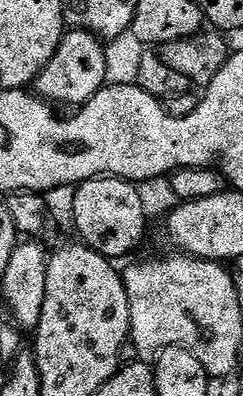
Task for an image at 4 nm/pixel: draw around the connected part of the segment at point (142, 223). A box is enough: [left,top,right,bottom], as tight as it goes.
[73,175,146,259]

